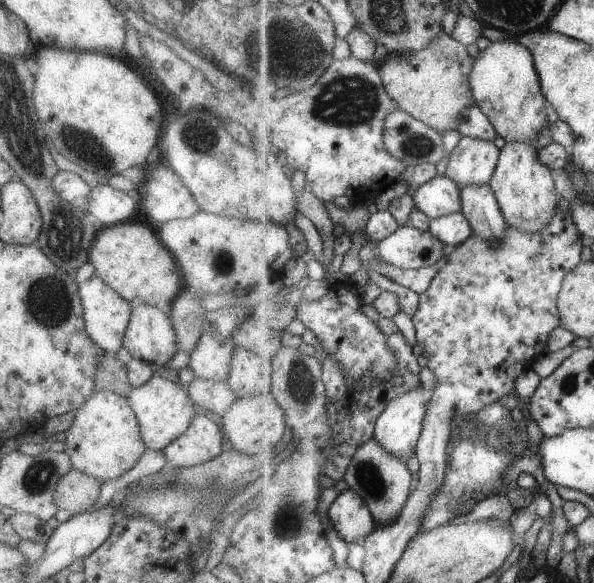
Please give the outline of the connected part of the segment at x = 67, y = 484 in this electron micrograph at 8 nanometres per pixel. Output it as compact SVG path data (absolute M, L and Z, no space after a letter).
M70 469L55 486L54 504L71 515L88 511L99 497L101 483L90 475Z

